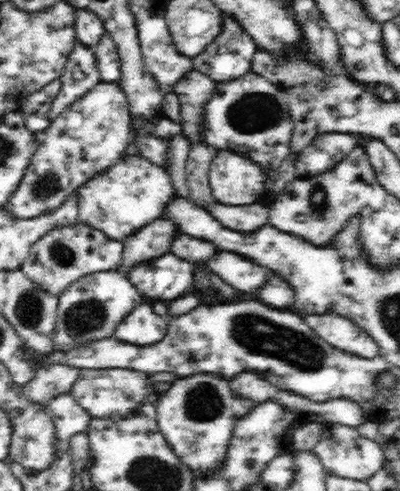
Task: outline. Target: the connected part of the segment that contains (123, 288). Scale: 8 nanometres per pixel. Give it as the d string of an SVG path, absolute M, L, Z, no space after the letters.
M118 270L83 276L59 296L52 332L54 350L68 352L84 342L112 337L124 317L145 300L127 275Z

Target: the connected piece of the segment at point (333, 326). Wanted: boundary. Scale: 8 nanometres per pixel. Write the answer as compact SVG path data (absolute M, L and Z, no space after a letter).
M332 313L323 315L300 314L301 319L322 339L356 356L378 356L379 346L354 320Z

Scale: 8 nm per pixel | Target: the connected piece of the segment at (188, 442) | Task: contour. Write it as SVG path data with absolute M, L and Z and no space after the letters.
M198 372L176 379L166 392L159 394L156 420L164 439L184 464L198 475L215 475L224 468L234 426L257 404L239 396L230 387L230 380L219 373Z

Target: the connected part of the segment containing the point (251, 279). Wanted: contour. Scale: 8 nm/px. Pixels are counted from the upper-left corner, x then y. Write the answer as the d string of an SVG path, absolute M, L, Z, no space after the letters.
M220 252L216 254L208 266L214 274L218 274L226 284L240 292L258 292L266 282L266 274L269 268L258 266L248 257L232 254L232 252Z

